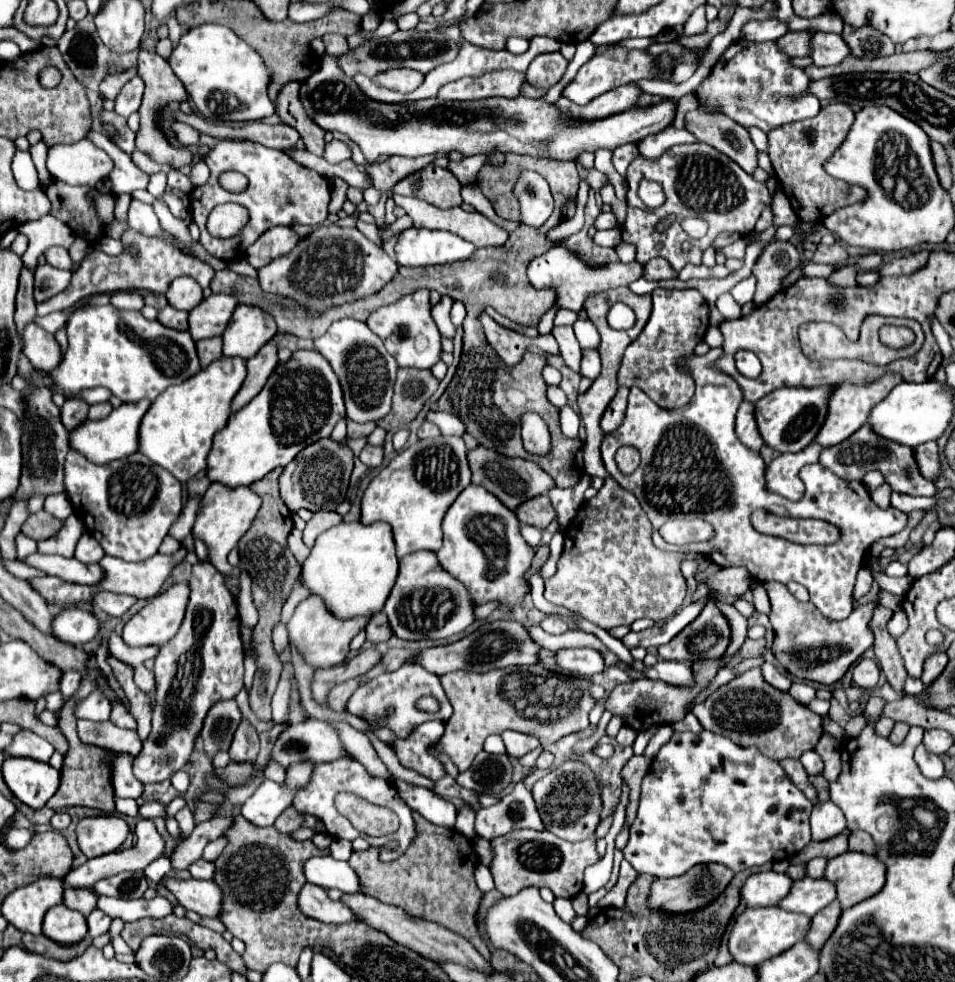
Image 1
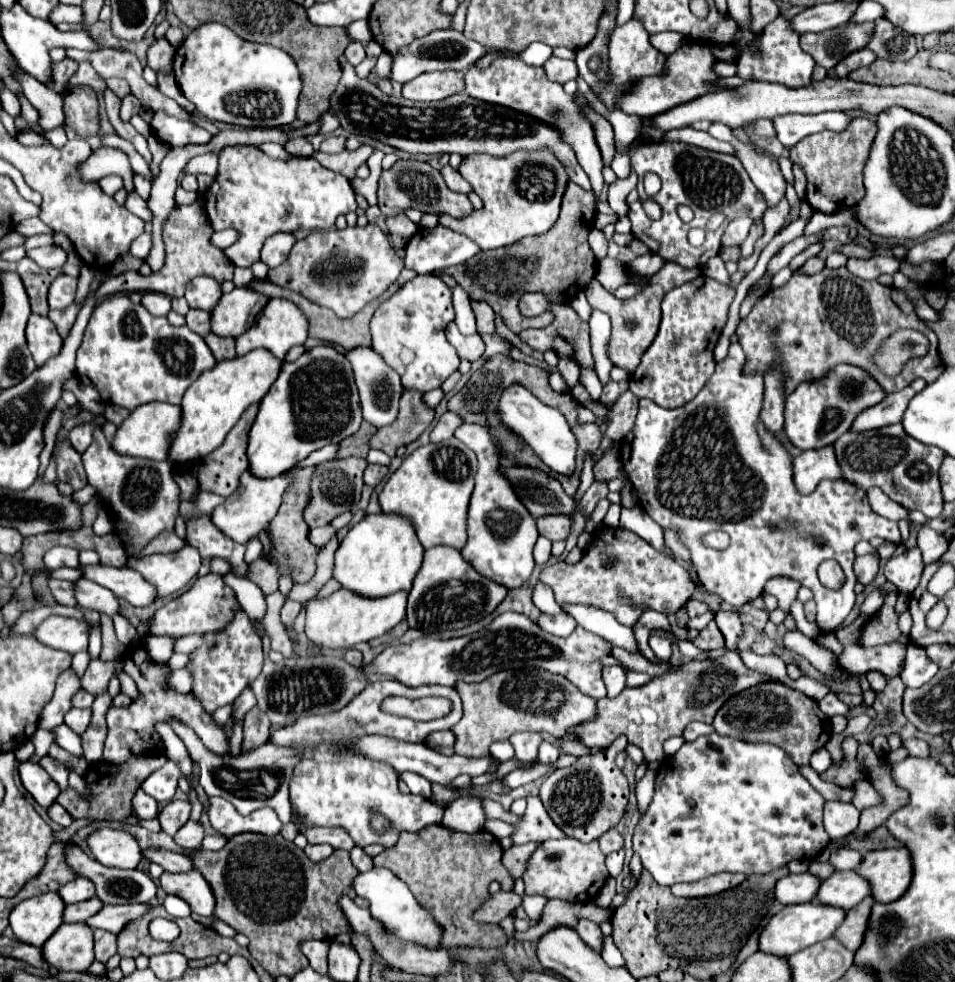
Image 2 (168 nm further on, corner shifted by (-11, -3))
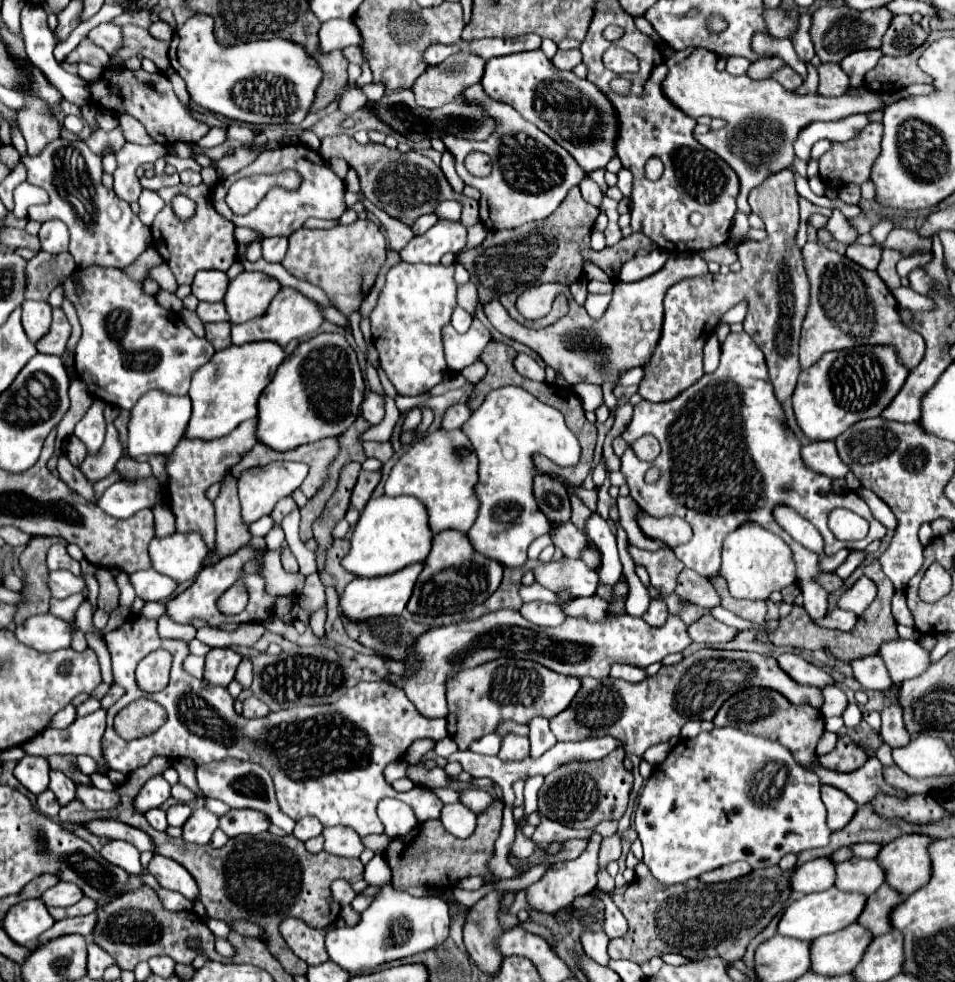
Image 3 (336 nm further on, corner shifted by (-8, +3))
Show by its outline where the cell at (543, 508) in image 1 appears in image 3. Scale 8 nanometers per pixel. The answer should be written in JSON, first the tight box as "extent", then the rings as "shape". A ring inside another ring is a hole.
{"extent":[551,522,589,558],"shape":[[[571,522],[555,524],[551,540],[563,552],[565,558],[581,558],[581,552],[589,546],[587,536],[579,528],[575,528]]]}

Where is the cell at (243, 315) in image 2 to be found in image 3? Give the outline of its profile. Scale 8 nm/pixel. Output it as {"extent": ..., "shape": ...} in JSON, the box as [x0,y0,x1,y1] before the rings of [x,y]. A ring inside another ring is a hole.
{"extent":[223,272,281,324],"shape":[[[241,272],[235,280],[231,280],[223,300],[231,318],[229,322],[241,324],[261,316],[279,288],[281,284],[263,272]]]}

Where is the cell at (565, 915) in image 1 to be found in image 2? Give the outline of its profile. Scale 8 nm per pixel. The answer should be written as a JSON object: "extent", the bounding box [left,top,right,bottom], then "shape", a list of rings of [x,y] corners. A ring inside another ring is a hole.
{"extent":[576,918,602,950],"shape":[[[580,918],[578,924],[576,924],[576,932],[594,950],[600,950],[602,948],[602,932],[600,932],[600,926],[596,922],[592,922],[588,918]]]}

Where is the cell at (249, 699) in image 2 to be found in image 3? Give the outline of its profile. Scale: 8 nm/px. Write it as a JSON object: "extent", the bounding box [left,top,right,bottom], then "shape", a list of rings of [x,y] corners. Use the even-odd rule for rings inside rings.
{"extent":[235,658,253,688],"shape":[[[243,658],[239,668],[237,668],[237,674],[235,674],[235,680],[243,684],[243,688],[249,688],[251,686],[251,676],[253,676],[253,664],[249,658]]]}

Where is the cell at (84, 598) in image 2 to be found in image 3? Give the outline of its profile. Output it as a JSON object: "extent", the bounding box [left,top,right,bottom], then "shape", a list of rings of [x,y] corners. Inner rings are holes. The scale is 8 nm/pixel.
{"extent":[49,570,85,598],"shape":[[[55,570],[49,574],[49,592],[53,598],[65,598],[65,596],[71,596],[71,594],[77,594],[85,588],[85,580],[79,576],[73,576],[71,572],[65,572],[65,570]]]}

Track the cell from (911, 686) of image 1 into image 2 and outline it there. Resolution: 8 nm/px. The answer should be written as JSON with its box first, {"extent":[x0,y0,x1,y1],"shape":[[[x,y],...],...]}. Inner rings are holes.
{"extent":[902,644,938,688],"shape":[[[908,644],[906,652],[906,666],[902,670],[902,682],[906,688],[922,688],[928,684],[934,674],[938,672],[938,666],[926,656],[922,648],[916,648],[914,644]]]}

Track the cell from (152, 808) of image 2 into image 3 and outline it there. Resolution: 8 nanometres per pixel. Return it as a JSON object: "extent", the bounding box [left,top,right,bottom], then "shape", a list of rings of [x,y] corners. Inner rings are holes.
{"extent":[145,808,167,832],"shape":[[[153,808],[153,810],[149,810],[149,812],[145,812],[145,816],[147,816],[147,820],[149,820],[149,824],[155,828],[155,830],[159,830],[159,832],[165,832],[167,830],[167,818],[165,818],[165,810],[163,808]]]}

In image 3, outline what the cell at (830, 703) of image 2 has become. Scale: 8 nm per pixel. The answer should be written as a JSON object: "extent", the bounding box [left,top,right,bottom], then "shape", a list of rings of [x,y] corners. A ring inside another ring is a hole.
{"extent":[843,704,862,728],"shape":[[[849,704],[845,714],[843,714],[843,720],[845,720],[845,726],[847,728],[855,728],[862,719],[862,712],[857,708],[857,704]]]}

